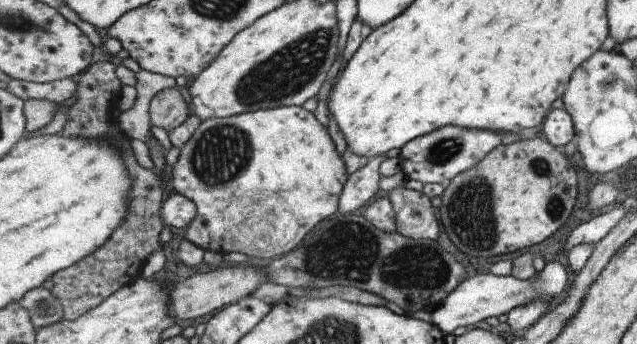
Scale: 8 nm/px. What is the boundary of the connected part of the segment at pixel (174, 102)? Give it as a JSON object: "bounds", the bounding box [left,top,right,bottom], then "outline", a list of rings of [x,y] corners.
{"bounds":[150,88,189,132],"outline":[[[177,88],[161,90],[152,98],[150,107],[152,124],[172,132],[174,128],[182,126],[188,120],[189,107]]]}

